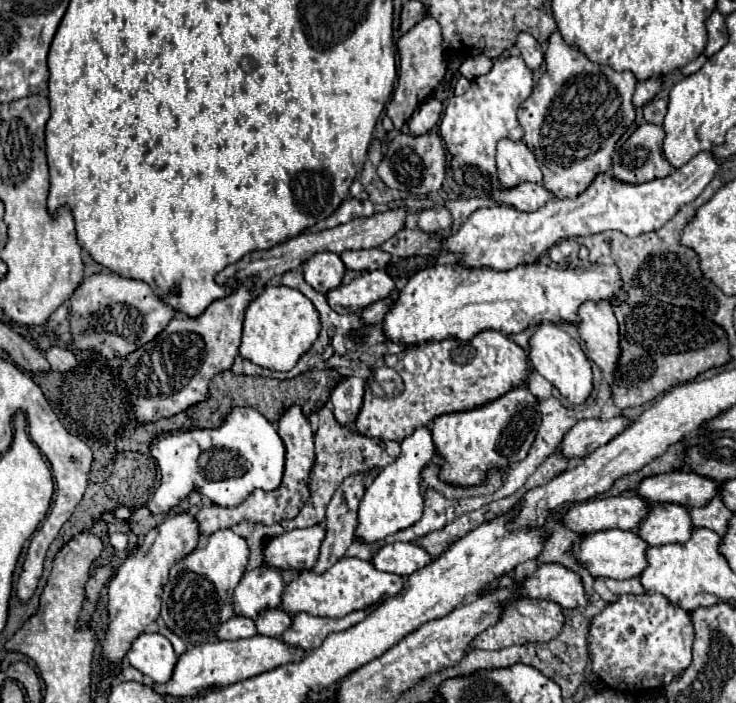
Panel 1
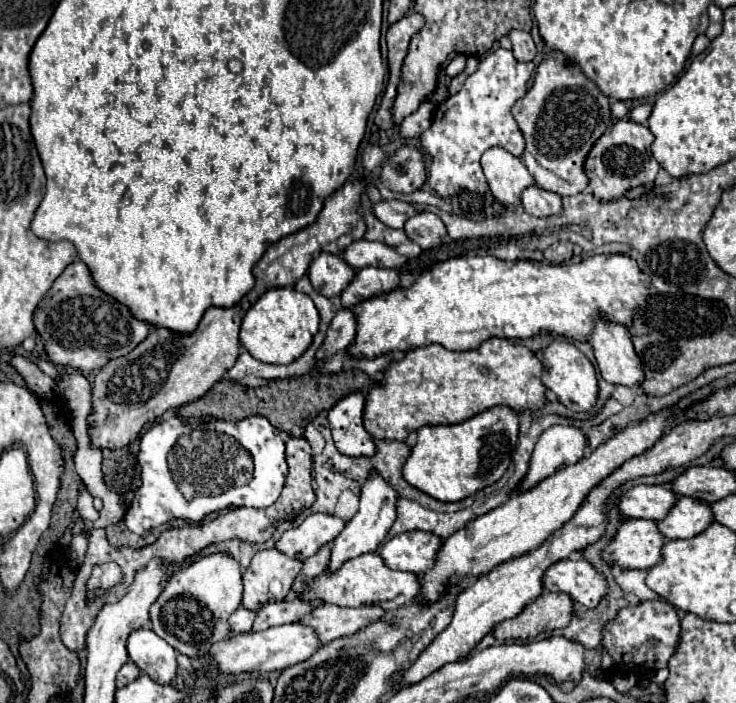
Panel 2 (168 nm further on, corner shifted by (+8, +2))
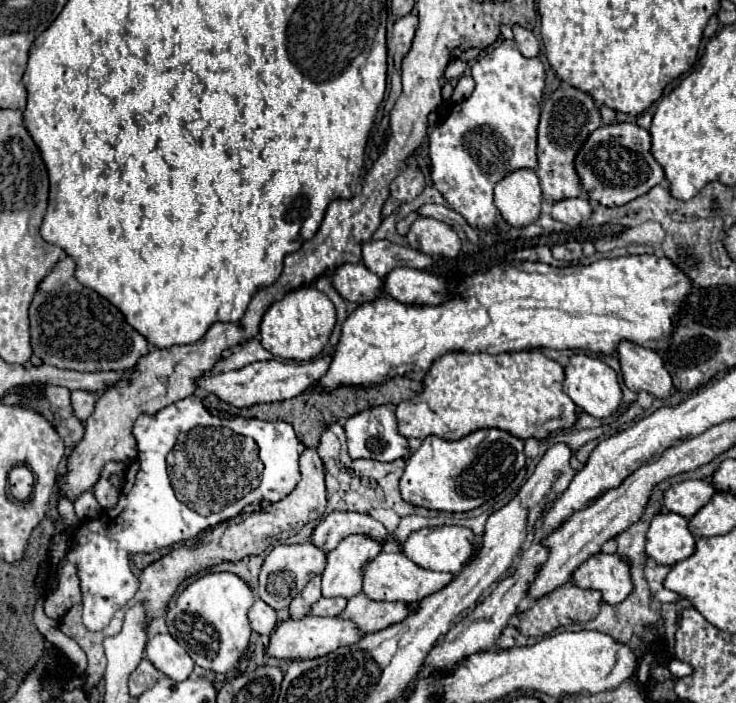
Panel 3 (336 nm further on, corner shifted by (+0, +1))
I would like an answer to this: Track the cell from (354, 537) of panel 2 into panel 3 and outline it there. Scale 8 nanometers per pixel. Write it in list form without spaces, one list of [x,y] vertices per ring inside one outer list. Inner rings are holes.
[[[348,535],[344,537],[334,551],[328,553],[328,565],[322,573],[322,595],[324,597],[354,597],[362,591],[362,571],[360,567],[366,561],[372,561],[382,551],[382,541],[368,535]]]

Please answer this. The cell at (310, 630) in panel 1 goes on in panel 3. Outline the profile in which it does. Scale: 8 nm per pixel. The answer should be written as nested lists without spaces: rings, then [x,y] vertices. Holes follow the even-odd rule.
[[[356,595],[348,599],[346,609],[342,611],[342,619],[348,619],[358,625],[362,633],[374,633],[380,629],[386,629],[398,621],[402,621],[412,607],[398,605],[398,603],[376,603],[366,601],[366,597]]]

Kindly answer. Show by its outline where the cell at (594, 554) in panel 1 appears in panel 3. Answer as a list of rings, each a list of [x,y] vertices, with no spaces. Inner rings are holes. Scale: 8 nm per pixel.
[[[658,513],[646,533],[646,557],[658,565],[676,565],[694,553],[688,519],[676,513]]]

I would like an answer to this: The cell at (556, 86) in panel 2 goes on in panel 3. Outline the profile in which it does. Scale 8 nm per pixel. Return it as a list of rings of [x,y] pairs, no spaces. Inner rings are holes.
[[[562,85],[556,91],[552,91],[544,103],[538,123],[538,167],[536,175],[540,177],[542,193],[548,203],[566,199],[566,197],[580,197],[584,193],[580,177],[574,169],[574,161],[586,139],[592,131],[602,127],[600,109],[596,107],[596,101],[570,85]]]

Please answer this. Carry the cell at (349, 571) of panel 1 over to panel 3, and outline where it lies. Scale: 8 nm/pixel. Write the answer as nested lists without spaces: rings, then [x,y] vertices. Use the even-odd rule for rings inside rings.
[[[378,553],[376,559],[362,565],[364,587],[362,593],[370,601],[400,601],[400,603],[416,603],[422,597],[428,597],[452,581],[452,573],[438,573],[416,567],[404,553]]]

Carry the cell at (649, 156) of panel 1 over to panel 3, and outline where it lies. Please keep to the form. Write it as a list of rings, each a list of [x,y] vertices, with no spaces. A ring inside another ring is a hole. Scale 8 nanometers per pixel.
[[[614,123],[596,129],[576,157],[576,173],[588,199],[604,207],[626,205],[628,201],[648,193],[664,179],[662,165],[650,153],[650,131],[636,123]]]

